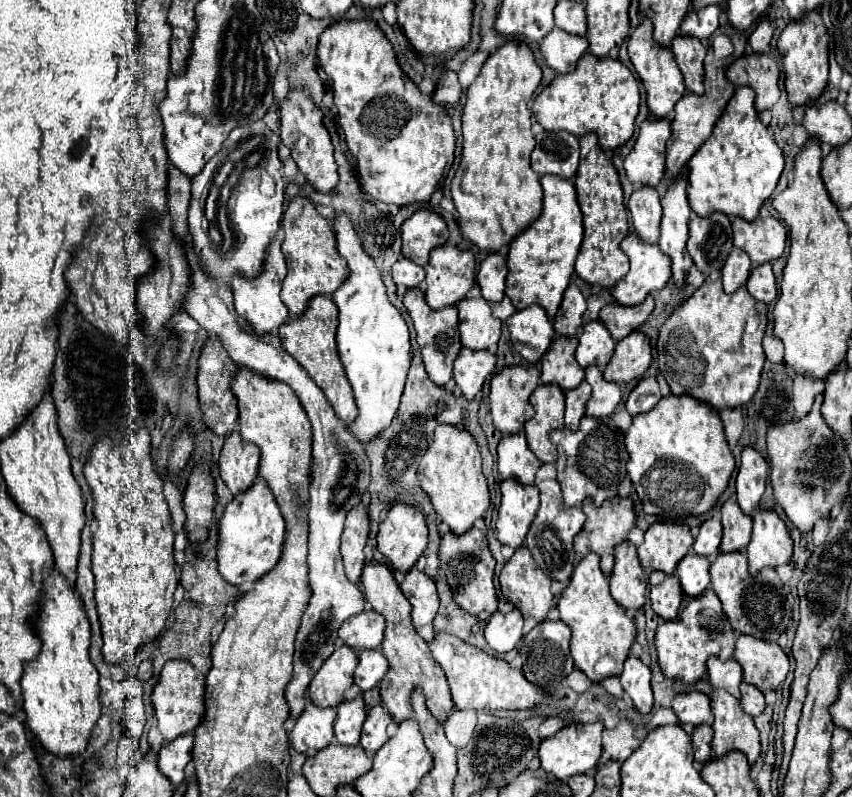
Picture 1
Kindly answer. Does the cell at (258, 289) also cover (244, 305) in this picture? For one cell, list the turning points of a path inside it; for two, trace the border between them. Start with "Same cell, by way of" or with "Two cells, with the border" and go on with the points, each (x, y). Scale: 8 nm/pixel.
Same cell, by way of (255, 297)

